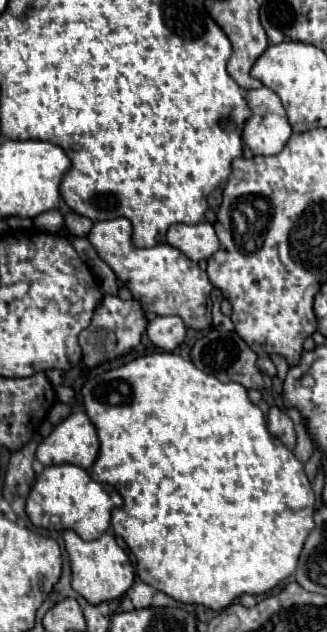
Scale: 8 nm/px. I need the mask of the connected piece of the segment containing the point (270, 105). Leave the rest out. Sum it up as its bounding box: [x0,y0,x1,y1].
[243,86,291,154]

